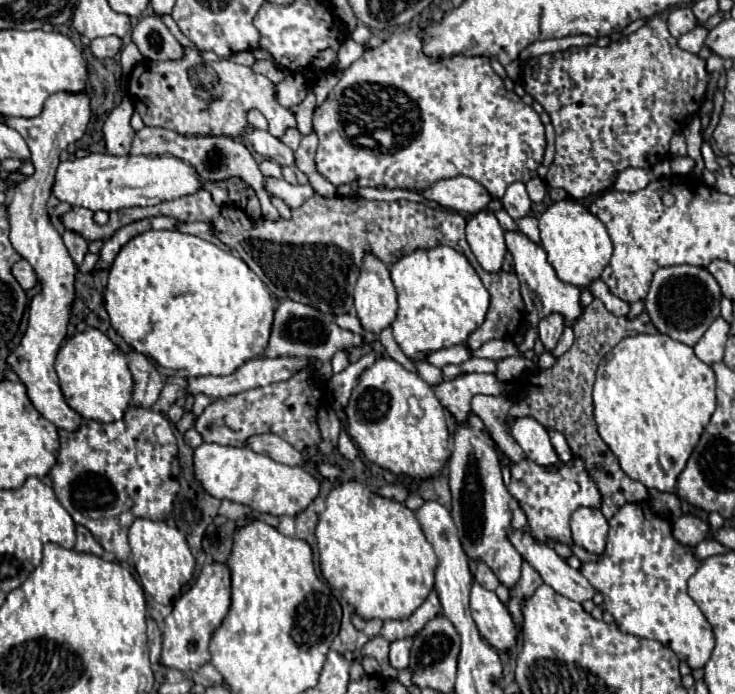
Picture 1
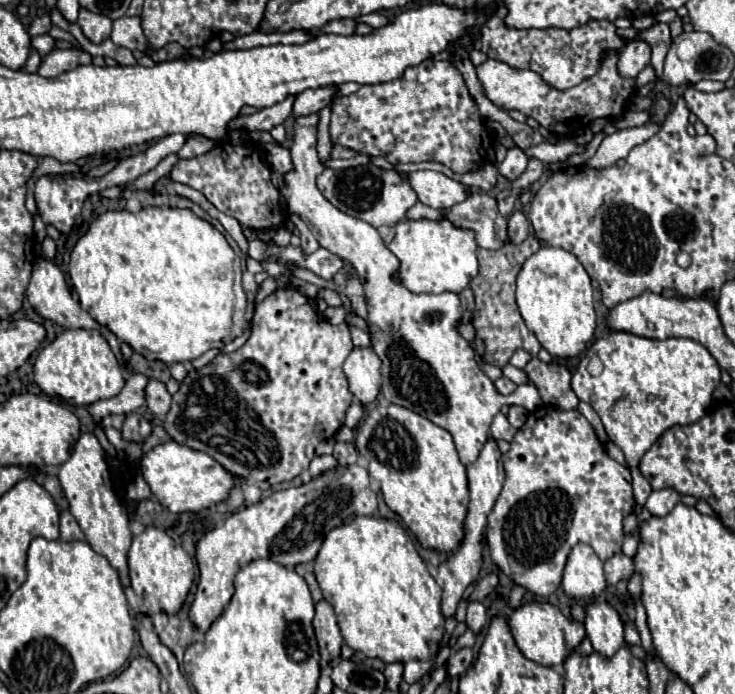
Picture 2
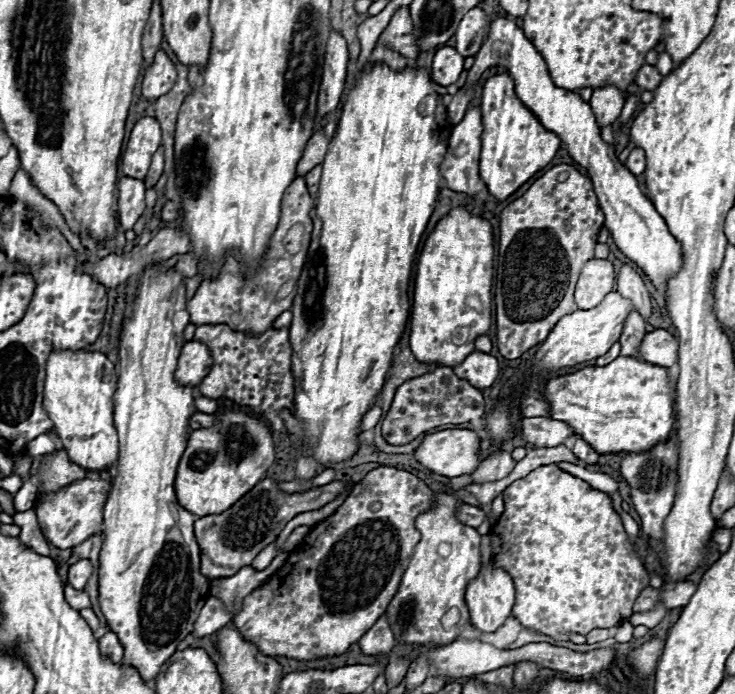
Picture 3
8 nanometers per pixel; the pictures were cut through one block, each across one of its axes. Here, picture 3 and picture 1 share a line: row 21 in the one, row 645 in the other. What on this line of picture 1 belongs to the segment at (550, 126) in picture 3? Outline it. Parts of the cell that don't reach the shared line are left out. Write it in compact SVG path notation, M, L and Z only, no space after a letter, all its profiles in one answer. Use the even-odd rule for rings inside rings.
M474 582L470 592L470 610L482 638L486 638L490 646L496 650L510 650L516 644L518 638L512 616L496 592Z

